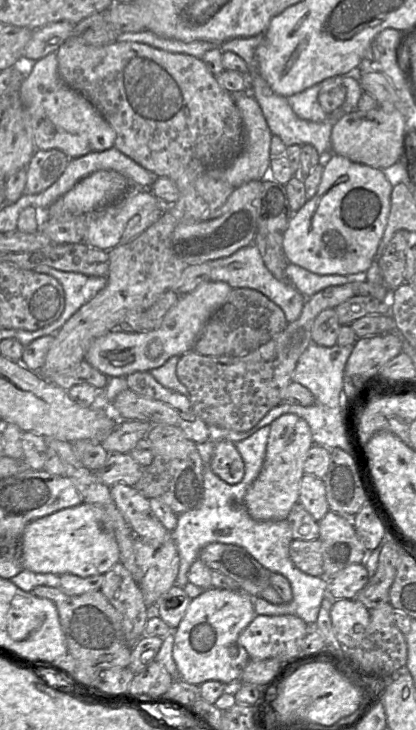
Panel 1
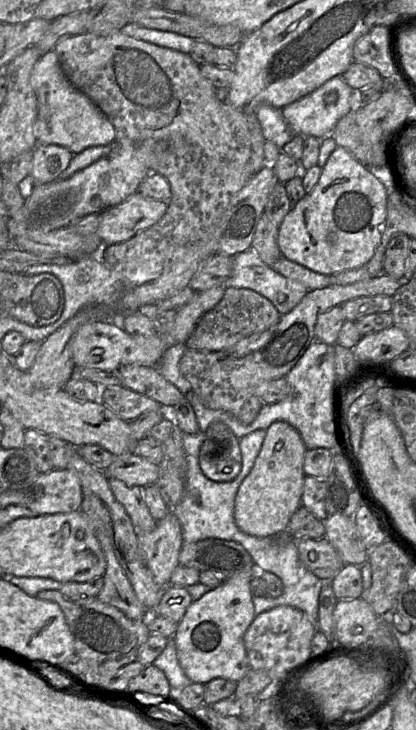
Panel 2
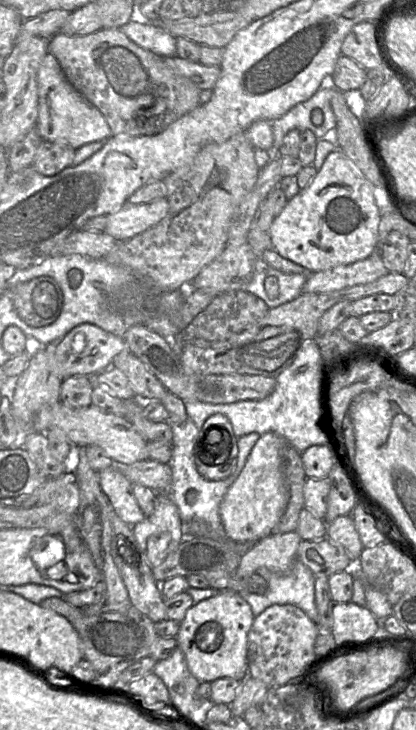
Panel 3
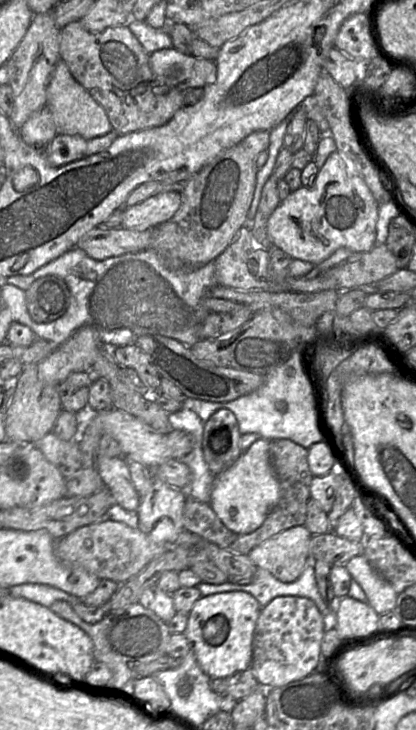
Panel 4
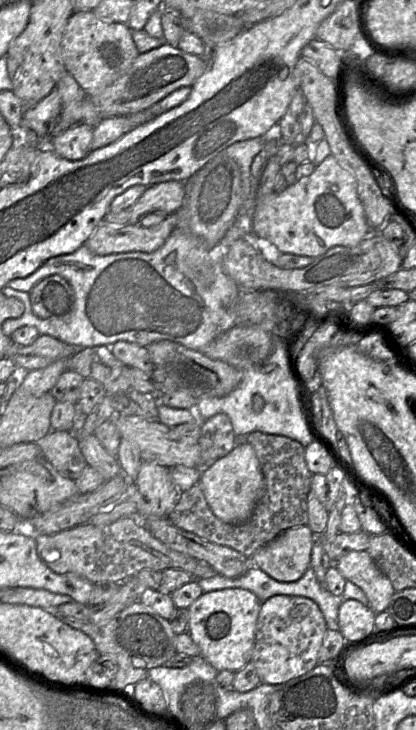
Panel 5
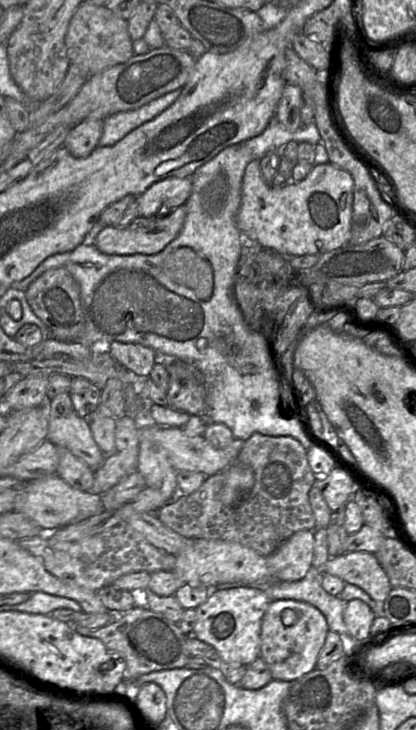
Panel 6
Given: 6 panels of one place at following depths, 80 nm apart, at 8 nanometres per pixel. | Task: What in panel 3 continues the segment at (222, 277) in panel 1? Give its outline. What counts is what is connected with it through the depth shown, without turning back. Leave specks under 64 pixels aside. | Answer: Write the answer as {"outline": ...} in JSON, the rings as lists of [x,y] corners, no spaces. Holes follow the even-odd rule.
{"outline":[[[257,257],[253,275],[244,290],[262,299],[271,309],[299,297],[306,280],[307,275],[283,273]]]}

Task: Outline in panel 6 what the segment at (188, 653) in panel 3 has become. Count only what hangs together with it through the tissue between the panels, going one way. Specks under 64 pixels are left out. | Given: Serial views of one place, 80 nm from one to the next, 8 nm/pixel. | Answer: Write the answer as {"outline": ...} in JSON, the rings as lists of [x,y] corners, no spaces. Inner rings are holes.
{"outline":[[[237,587],[216,590],[196,610],[193,636],[218,652],[219,659],[231,666],[248,666],[261,651],[261,624],[271,600],[255,587]]]}

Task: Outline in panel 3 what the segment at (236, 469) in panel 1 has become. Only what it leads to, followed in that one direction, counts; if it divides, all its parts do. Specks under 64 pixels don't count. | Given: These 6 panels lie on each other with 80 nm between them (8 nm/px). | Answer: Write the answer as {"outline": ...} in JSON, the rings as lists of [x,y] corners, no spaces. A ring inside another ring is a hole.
{"outline":[[[223,414],[210,416],[200,428],[195,443],[196,468],[207,480],[218,481],[232,474],[238,457],[238,438]]]}

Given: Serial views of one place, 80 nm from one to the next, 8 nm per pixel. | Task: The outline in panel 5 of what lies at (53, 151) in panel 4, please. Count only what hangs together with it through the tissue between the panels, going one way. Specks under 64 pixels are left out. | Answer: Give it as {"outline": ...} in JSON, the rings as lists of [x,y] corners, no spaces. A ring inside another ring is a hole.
{"outline":[[[77,124],[50,140],[50,149],[61,158],[77,161],[85,158],[91,151],[94,127],[89,124]]]}

